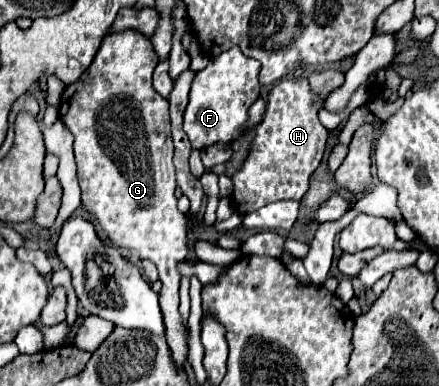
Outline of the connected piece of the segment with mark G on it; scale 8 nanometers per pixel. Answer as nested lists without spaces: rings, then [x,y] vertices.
[[[125,30],[123,34],[109,34],[93,64],[75,84],[69,84],[61,96],[59,118],[75,136],[75,162],[77,178],[81,186],[81,200],[89,214],[101,224],[109,240],[117,248],[131,248],[149,258],[157,270],[163,288],[159,292],[159,306],[163,312],[165,338],[171,350],[171,360],[177,370],[185,370],[187,360],[187,342],[185,326],[179,316],[179,270],[177,264],[187,258],[187,216],[177,210],[175,198],[175,168],[173,168],[173,140],[171,140],[171,122],[169,122],[169,102],[159,98],[151,90],[151,74],[157,66],[155,54],[151,54],[151,42],[147,36]]]

